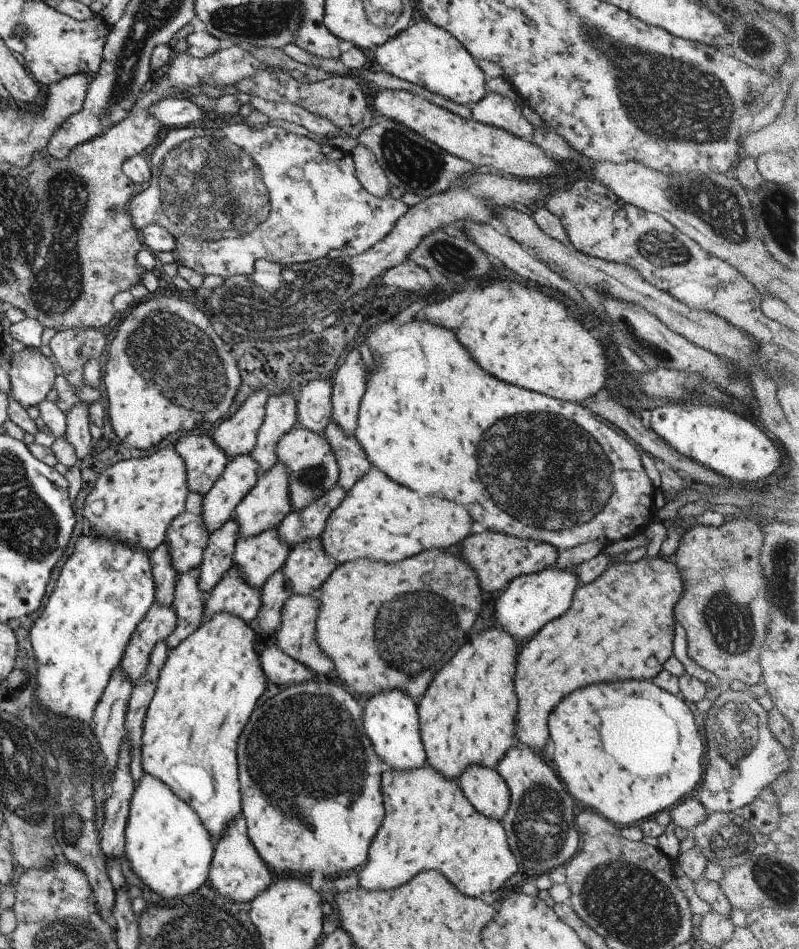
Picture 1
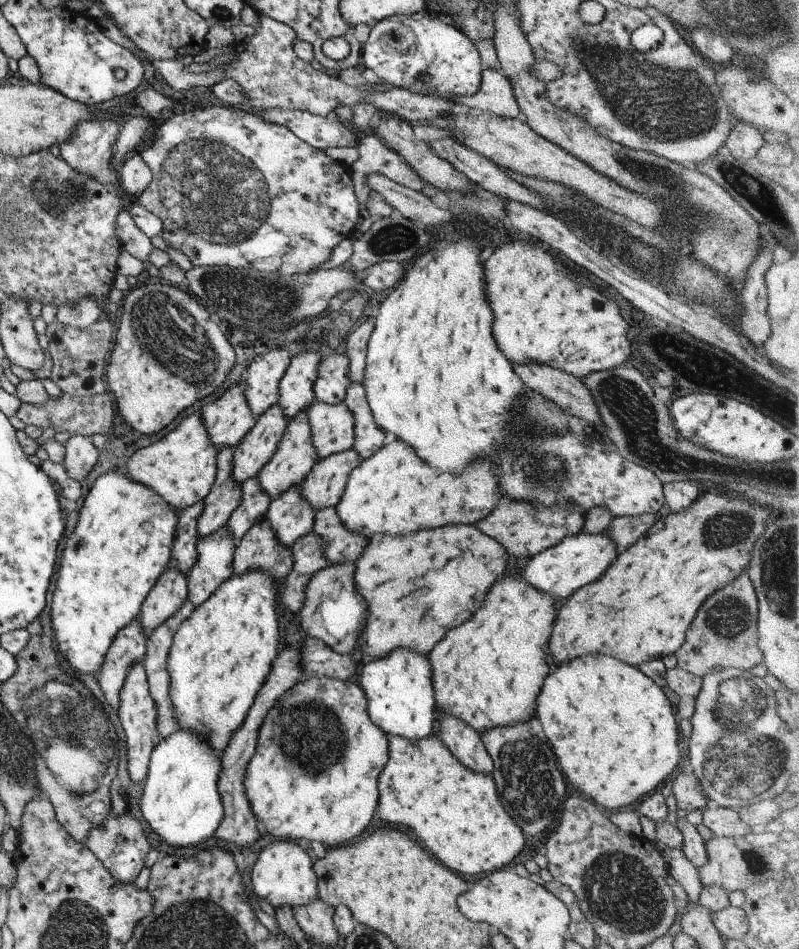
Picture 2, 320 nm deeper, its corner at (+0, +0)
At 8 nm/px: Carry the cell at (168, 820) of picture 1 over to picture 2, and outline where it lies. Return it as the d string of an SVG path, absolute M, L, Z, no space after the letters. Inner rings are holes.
M177 729L161 739L148 760L148 771L137 795L141 816L150 829L166 844L199 846L214 835L223 816L217 790L221 770L219 752L215 752L197 733Z

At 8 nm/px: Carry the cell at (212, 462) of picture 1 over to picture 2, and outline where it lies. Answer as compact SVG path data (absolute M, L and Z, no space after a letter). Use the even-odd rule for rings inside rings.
M241 384L231 385L219 398L203 405L199 412L209 440L218 452L222 446L237 446L256 422Z

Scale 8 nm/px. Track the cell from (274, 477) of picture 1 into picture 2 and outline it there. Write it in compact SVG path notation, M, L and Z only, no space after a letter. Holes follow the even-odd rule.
M307 408L297 411L297 414L286 421L285 430L277 443L273 456L256 474L261 490L264 490L264 493L268 494L270 499L279 497L290 486L299 486L305 475L311 470L313 463L318 459L318 454L312 443L306 410Z

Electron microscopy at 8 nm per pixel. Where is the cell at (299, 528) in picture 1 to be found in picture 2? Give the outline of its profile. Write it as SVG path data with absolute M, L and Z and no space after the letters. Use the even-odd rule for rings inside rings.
M352 448L318 458L299 484L299 492L313 510L334 507L340 499L349 473L363 460Z

